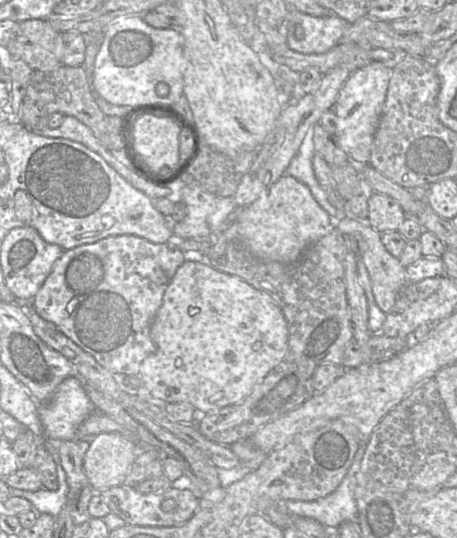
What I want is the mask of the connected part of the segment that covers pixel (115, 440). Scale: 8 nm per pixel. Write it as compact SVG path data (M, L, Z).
M118 432L101 433L90 440L83 470L95 491L120 486L137 457L134 442Z

